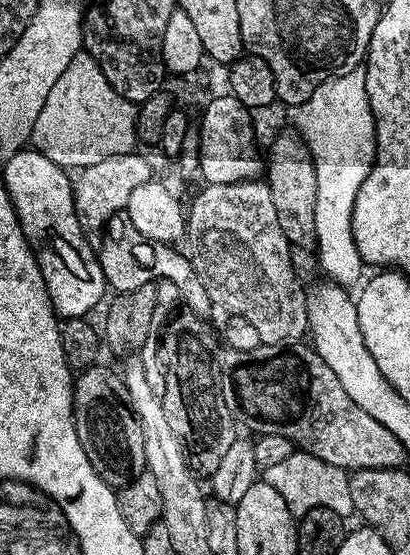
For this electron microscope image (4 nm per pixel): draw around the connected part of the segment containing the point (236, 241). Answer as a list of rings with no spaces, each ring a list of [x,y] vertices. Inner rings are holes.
[[[248,179],[235,183],[202,186],[203,190],[192,199],[186,210],[185,242],[191,250],[191,264],[199,272],[212,306],[228,309],[228,314],[249,319],[265,345],[289,345],[304,340],[307,333],[307,295],[305,285],[295,278],[295,265],[291,262],[293,247],[277,223],[277,210],[273,207],[266,180]]]

